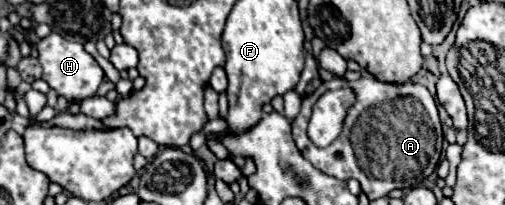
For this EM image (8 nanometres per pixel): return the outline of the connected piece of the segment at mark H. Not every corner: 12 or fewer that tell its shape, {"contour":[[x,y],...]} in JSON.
{"contour":[[51,32],[35,44],[43,80],[89,98],[105,72],[81,44]]}

